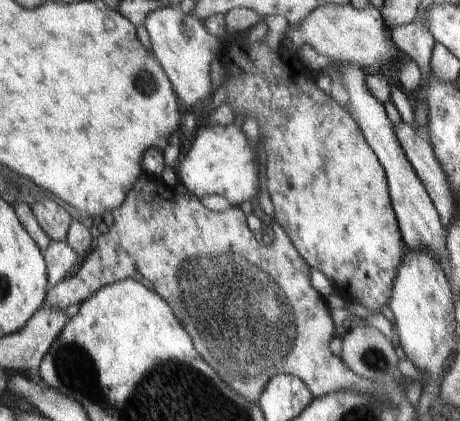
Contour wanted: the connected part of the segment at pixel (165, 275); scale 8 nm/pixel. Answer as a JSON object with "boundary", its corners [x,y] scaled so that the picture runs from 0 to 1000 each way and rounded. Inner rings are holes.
{"boundary":[[[315,409],[300,420],[287,451],[274,463],[270,482],[243,501],[243,513],[248,513],[248,534],[237,539],[235,553],[217,558],[209,568],[209,591],[200,589],[200,601],[174,629],[170,648],[161,658],[150,656],[146,663],[141,660],[133,672],[117,677],[113,689],[104,689],[96,724],[120,732],[130,741],[141,741],[154,724],[178,722],[222,682],[287,660],[300,646],[313,663],[322,663],[326,672],[335,675],[335,694],[378,739],[387,765],[409,786],[409,796],[413,796],[413,805],[417,805],[422,829],[430,834],[430,843],[478,891],[478,900],[487,905],[493,919],[509,924],[517,938],[530,943],[530,950],[563,960],[574,919],[596,891],[609,886],[626,886],[654,900],[670,917],[680,948],[696,948],[696,943],[709,943],[709,938],[730,933],[733,929],[770,929],[770,933],[787,933],[787,938],[800,938],[800,943],[843,943],[843,952],[852,957],[854,945],[863,950],[874,938],[874,924],[883,929],[878,912],[883,907],[880,893],[872,895],[874,919],[865,919],[854,903],[841,903],[837,910],[830,905],[804,905],[804,900],[791,900],[791,895],[774,891],[774,886],[748,867],[748,857],[739,848],[726,846],[720,838],[715,815],[728,800],[728,772],[722,758],[717,758],[717,748],[713,748],[715,724],[709,717],[709,708],[683,677],[685,658],[674,648],[674,639],[678,639],[676,629],[670,629],[657,606],[643,596],[643,584],[630,572],[626,558],[622,558],[622,546],[604,534],[604,525],[598,525],[598,563],[591,582],[576,582],[570,577],[563,558],[550,553],[537,539],[537,511],[524,501],[522,489],[504,489],[502,496],[483,504],[457,501],[422,463],[411,458],[402,463],[380,458],[378,449],[365,444],[350,423],[330,420]]]}

